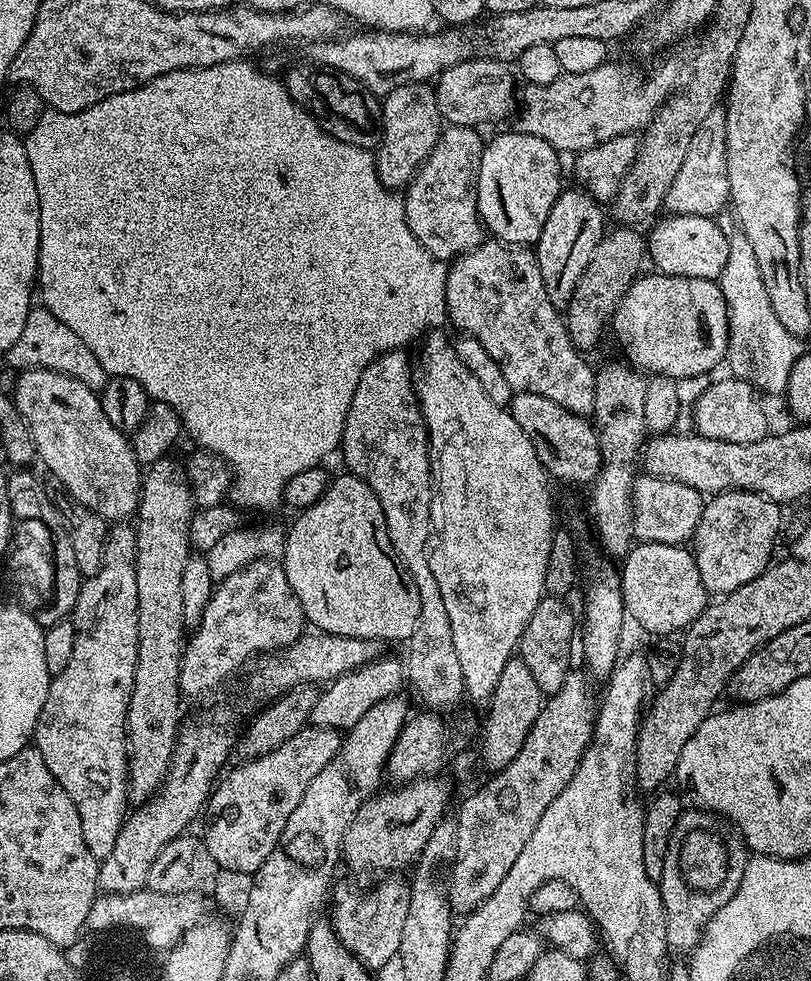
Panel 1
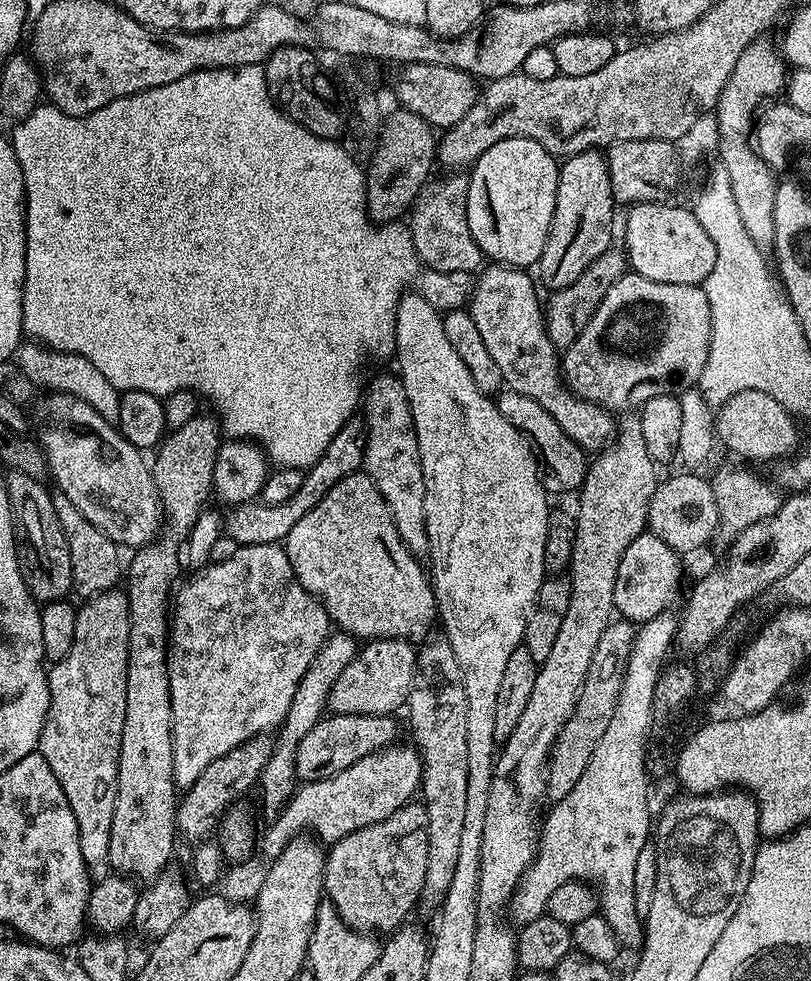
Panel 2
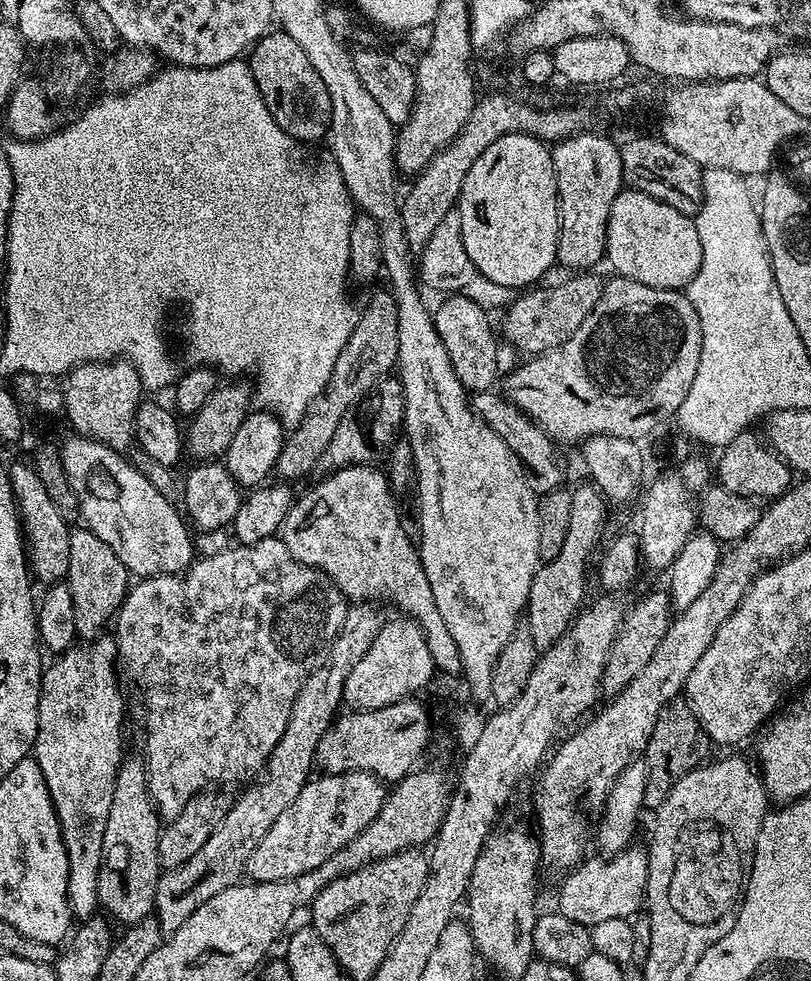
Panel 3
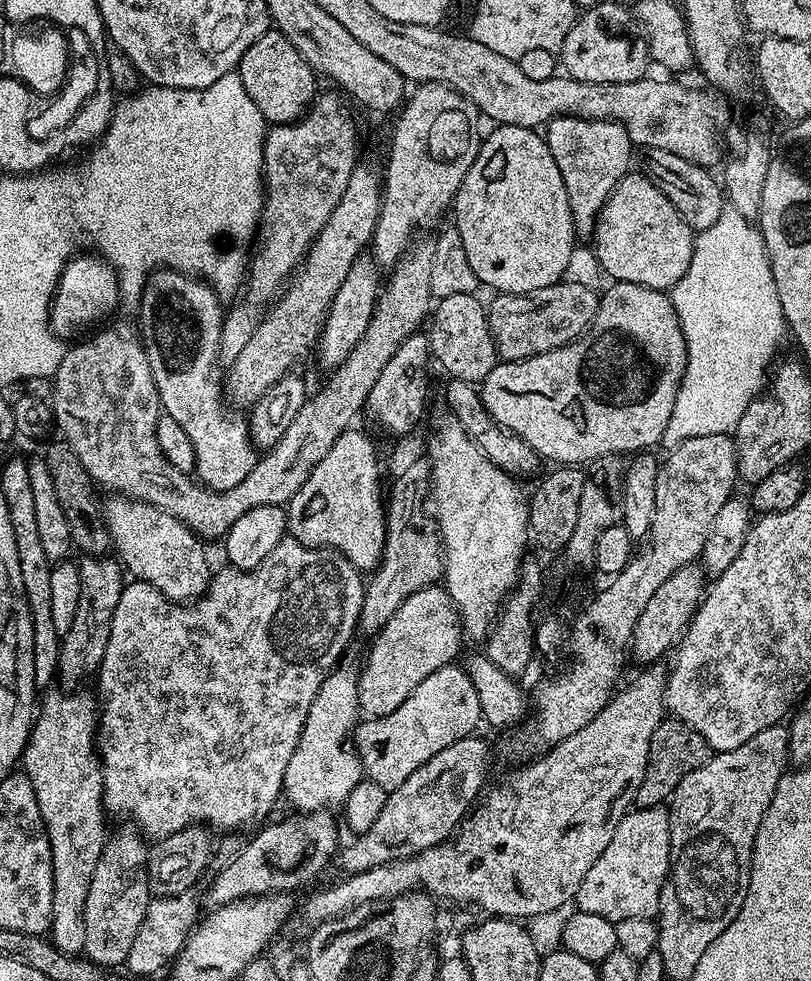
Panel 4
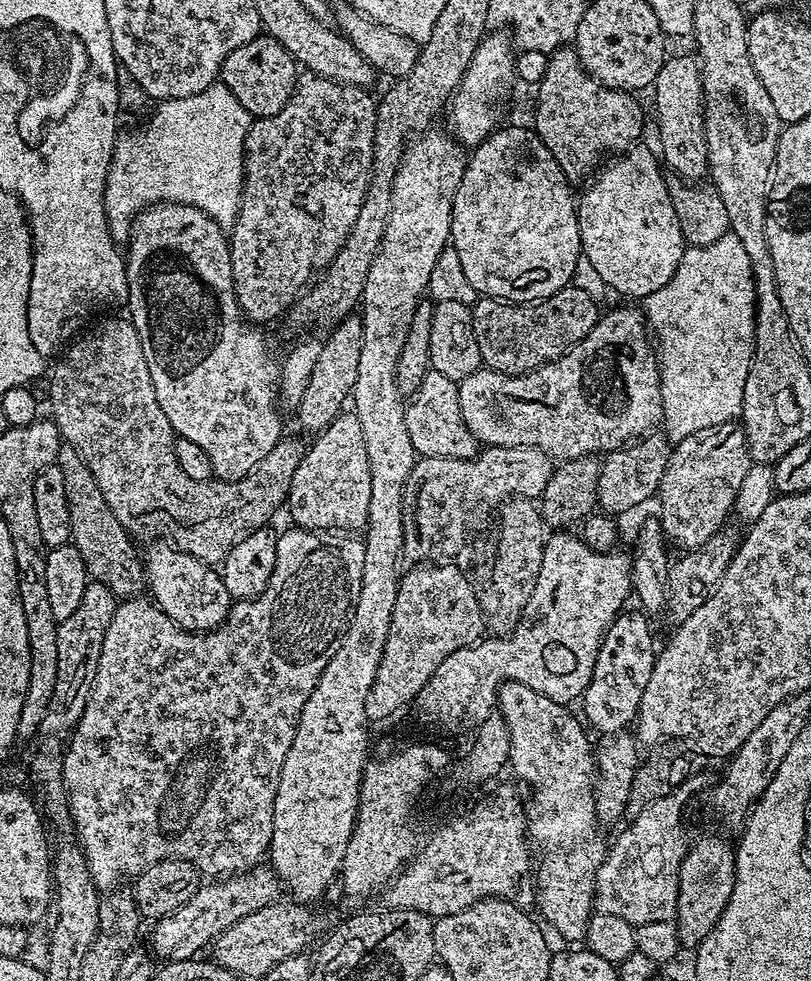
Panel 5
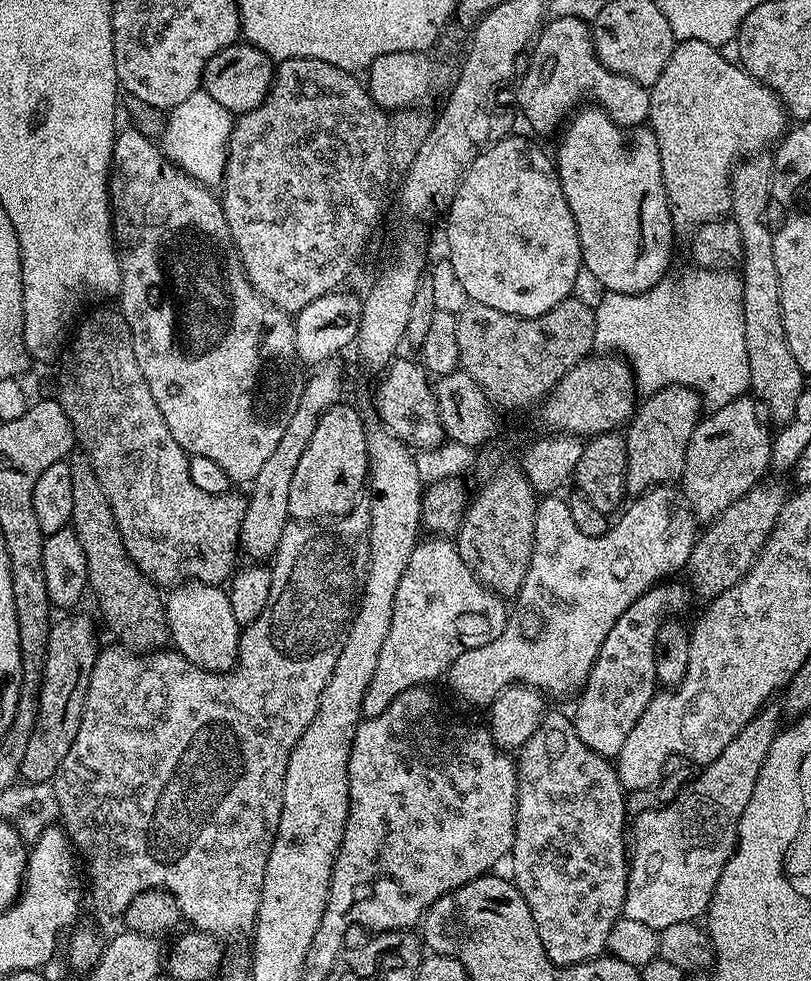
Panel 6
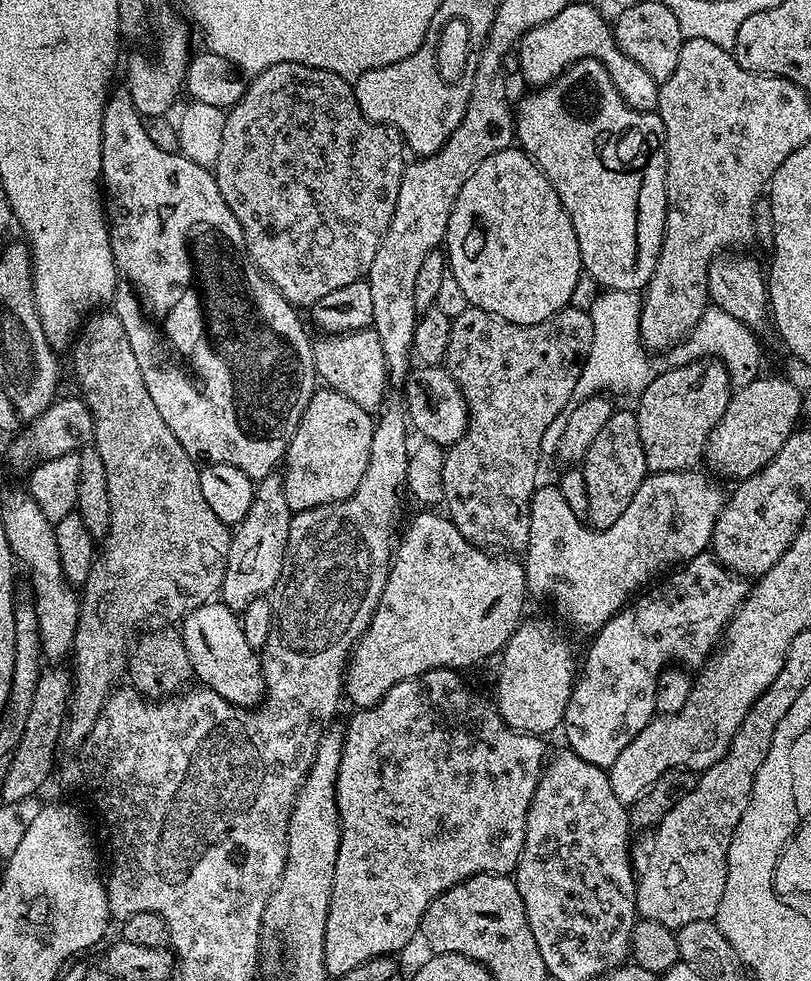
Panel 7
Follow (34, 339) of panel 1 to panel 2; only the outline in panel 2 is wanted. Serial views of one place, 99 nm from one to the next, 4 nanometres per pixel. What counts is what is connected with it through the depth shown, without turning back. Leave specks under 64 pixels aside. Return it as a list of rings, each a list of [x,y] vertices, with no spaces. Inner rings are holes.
[[[26,342],[17,349],[17,362],[30,383],[44,388],[43,390],[70,393],[93,406],[106,422],[114,426],[119,425],[121,393],[88,358],[82,358],[73,352],[54,351],[38,342]]]

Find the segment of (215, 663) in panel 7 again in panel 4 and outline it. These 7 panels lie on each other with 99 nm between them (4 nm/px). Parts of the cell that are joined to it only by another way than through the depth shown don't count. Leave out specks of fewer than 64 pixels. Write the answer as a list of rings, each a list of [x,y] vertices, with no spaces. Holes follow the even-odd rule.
[[[119,494],[103,505],[104,525],[112,539],[112,548],[129,577],[152,584],[168,600],[195,602],[208,589],[208,556],[201,537],[170,513],[141,500]],[[201,544],[201,545],[200,545]],[[120,555],[120,556],[119,556]],[[128,567],[128,568],[127,568]]]

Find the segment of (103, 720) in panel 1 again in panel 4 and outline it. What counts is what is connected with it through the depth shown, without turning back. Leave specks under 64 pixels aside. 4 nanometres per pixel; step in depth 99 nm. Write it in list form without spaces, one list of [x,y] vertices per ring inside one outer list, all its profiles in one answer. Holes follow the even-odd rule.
[[[55,690],[49,691],[48,697],[41,699],[38,704],[38,711],[34,716],[32,731],[28,733],[28,745],[24,747],[22,757],[23,775],[30,778],[30,786],[34,786],[34,798],[38,798],[38,810],[42,814],[42,822],[46,826],[46,834],[52,851],[52,877],[54,878],[54,894],[52,895],[52,927],[50,939],[55,948],[62,950],[67,956],[79,956],[84,951],[86,942],[86,918],[84,907],[86,906],[86,894],[90,894],[90,878],[94,878],[94,866],[98,866],[98,858],[104,849],[106,831],[104,832],[104,779],[100,773],[100,757],[96,750],[96,729],[98,727],[98,700],[95,695],[87,696],[84,690]]]

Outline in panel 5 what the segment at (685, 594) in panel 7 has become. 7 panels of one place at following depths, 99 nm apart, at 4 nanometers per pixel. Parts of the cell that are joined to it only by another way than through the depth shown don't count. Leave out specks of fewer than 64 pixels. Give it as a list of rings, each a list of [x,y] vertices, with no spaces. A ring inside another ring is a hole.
[[[625,610],[612,621],[608,631],[604,634],[604,641],[600,643],[598,658],[594,662],[594,674],[590,678],[590,686],[586,686],[582,697],[584,704],[583,719],[586,721],[589,729],[597,728],[600,734],[620,734],[625,731],[624,728],[633,723],[636,714],[640,710],[642,694],[646,694],[646,682],[650,682],[650,674],[654,670],[657,649],[652,648],[652,628],[648,625],[649,617],[643,611]]]

